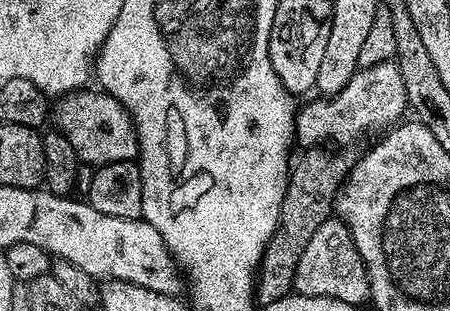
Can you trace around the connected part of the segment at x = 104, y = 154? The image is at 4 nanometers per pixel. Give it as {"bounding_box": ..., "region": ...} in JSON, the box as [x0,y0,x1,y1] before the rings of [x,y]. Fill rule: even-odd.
{"bounding_box":[53,90,139,166],"region":[[[76,90],[67,93],[53,108],[54,127],[65,138],[69,138],[69,146],[79,155],[84,165],[98,166],[109,162],[125,162],[135,160],[139,154],[139,135],[131,115],[123,109],[123,104],[117,102],[108,92],[94,90]]]}

